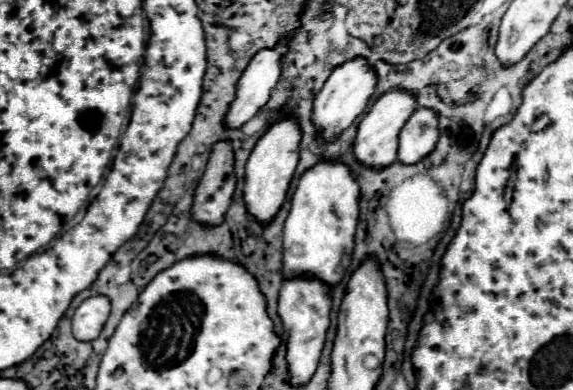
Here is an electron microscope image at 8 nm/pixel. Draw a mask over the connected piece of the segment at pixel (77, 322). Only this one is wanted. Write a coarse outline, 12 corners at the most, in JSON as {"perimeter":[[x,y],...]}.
{"perimeter":[[105,295],[85,299],[73,315],[79,341],[99,337],[111,313]]}

